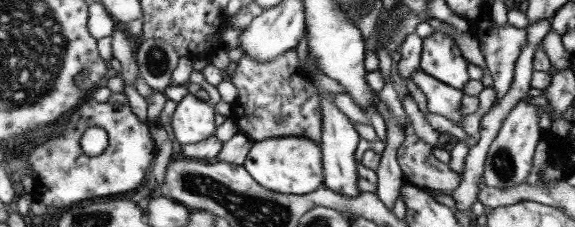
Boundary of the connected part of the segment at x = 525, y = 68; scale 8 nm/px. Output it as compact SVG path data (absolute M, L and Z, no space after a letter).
M540 19L540 21L534 21L530 27L526 27L526 47L522 47L520 55L518 55L518 61L514 65L514 77L512 77L512 83L510 83L510 89L508 93L496 101L482 117L480 117L480 125L478 125L478 133L476 133L476 145L468 149L468 155L464 159L464 171L460 173L460 183L458 187L452 191L452 199L454 199L454 207L458 211L468 211L476 201L478 201L478 179L482 177L484 173L484 161L488 157L488 149L492 145L492 141L496 139L500 127L502 127L502 121L506 121L506 117L510 115L510 111L516 107L516 103L520 103L520 99L524 99L532 87L530 87L530 79L532 79L532 71L534 71L534 53L536 53L536 47L542 43L542 39L546 37L546 33L550 31L550 19Z

